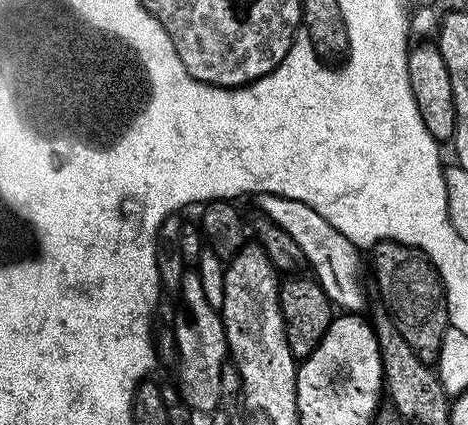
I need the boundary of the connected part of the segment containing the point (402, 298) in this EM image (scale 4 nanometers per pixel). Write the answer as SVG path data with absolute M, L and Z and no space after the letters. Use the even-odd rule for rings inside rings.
M385 239L370 248L371 267L375 270L375 283L379 286L382 306L397 325L401 337L428 365L434 364L441 349L442 337L449 326L447 318L447 292L438 271L422 251Z

